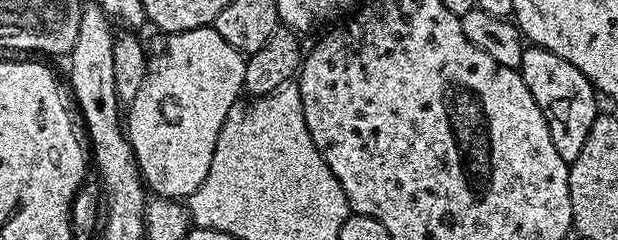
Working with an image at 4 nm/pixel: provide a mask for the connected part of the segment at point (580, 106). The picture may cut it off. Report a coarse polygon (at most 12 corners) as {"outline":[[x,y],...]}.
{"outline":[[526,47],[519,71],[559,158],[579,158],[599,96],[571,62]]}

